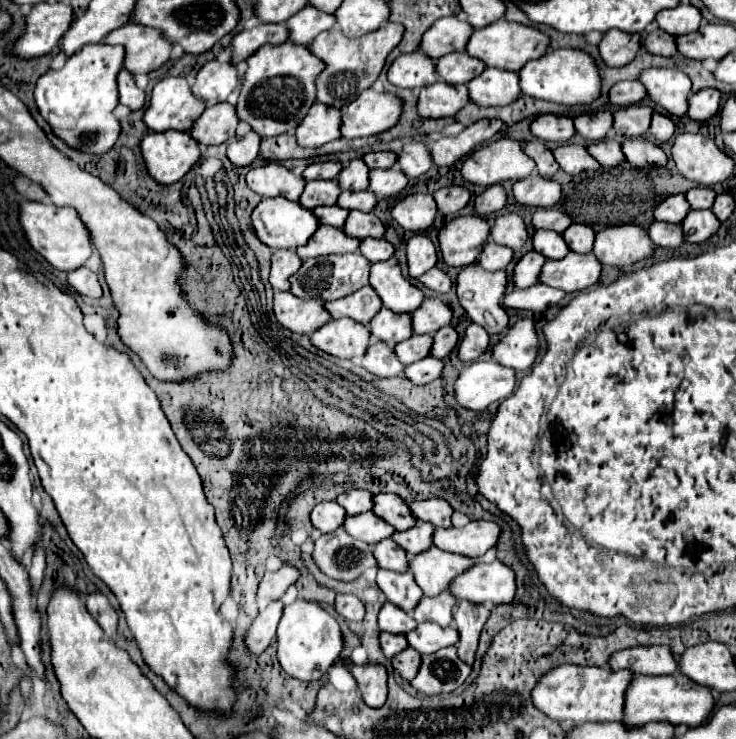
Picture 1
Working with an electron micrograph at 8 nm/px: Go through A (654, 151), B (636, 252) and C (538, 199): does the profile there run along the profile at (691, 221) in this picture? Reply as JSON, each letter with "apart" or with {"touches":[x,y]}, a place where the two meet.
{"A":"apart","B":"apart","C":"apart"}

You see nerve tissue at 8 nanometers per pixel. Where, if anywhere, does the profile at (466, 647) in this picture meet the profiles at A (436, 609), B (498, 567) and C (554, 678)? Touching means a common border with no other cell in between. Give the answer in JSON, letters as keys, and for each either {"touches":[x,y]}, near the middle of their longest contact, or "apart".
{"A":{"touches":[452,612]},"B":{"touches":[476,603]},"C":"apart"}

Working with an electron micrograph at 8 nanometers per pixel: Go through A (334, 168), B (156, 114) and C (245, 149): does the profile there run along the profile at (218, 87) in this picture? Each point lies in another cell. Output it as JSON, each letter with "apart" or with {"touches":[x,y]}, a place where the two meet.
{"A":"apart","B":{"touches":[198,96]},"C":"apart"}

